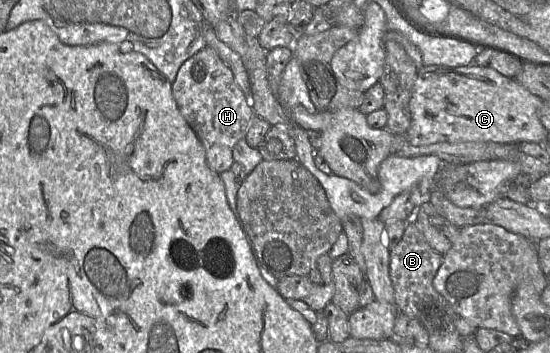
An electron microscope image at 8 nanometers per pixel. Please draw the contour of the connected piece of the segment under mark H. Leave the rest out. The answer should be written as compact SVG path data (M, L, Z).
M208 45L187 59L179 68L172 93L177 106L202 142L208 166L218 174L234 163L233 147L245 138L255 116L249 98L235 81L232 70Z

